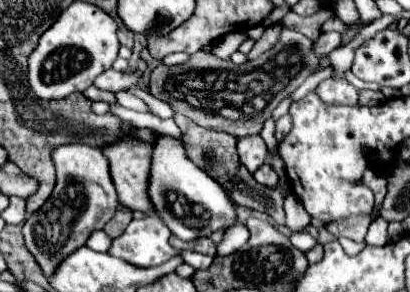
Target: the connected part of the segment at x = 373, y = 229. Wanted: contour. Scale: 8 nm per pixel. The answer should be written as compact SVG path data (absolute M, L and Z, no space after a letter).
M377 217L367 231L365 237L367 245L385 245L387 243L387 221L383 217Z

